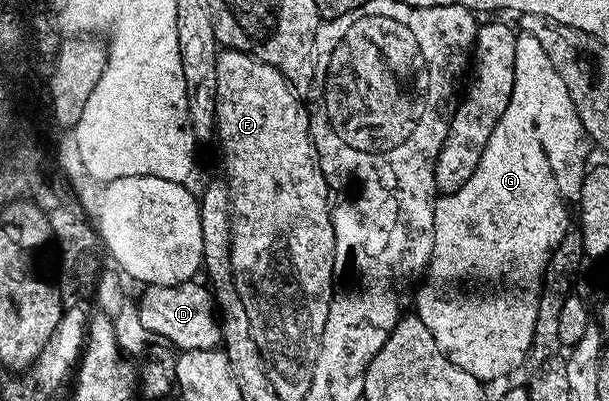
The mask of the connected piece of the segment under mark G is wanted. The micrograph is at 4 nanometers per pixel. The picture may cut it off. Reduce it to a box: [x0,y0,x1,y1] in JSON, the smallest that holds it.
[414,33,590,384]

